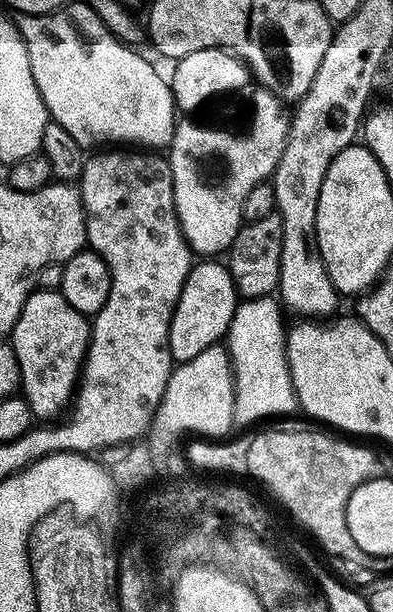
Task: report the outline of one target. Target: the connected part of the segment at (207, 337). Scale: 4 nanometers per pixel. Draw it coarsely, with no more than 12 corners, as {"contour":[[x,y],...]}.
{"contour":[[194,262],[169,330],[174,364],[229,334],[239,296],[224,262]]}

